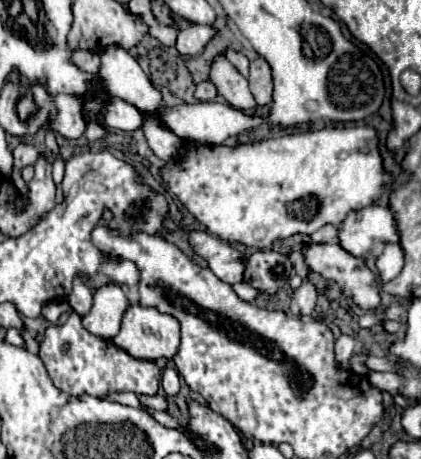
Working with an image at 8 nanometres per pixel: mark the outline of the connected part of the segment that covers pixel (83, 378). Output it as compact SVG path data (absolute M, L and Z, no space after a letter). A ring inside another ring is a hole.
M72 313L64 325L50 325L42 333L40 341L40 359L46 365L46 371L54 385L70 395L94 395L94 397L106 397L114 391L130 391L136 395L156 395L160 389L160 369L154 361L144 361L144 359L134 359L126 351L118 349L110 339L102 339L98 335L92 335L84 325L82 317L78 313ZM68 345L68 351L62 351L62 347Z

